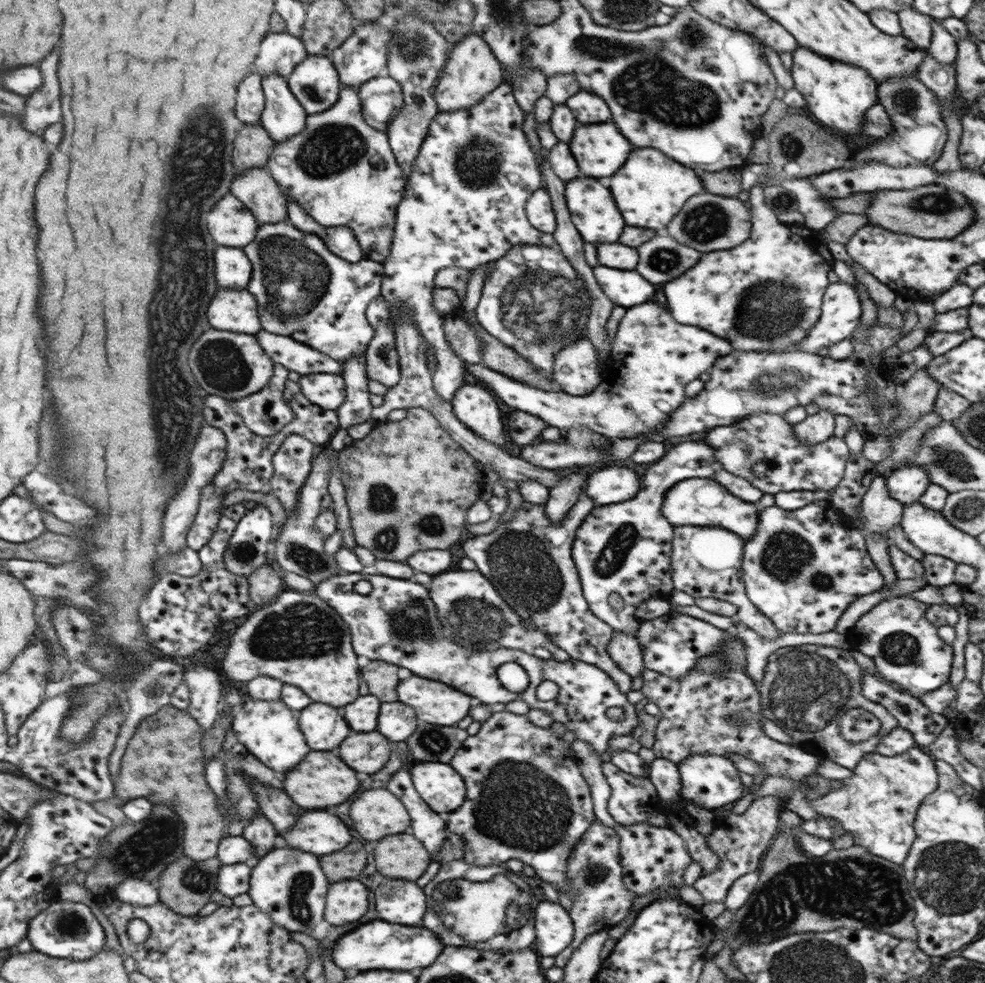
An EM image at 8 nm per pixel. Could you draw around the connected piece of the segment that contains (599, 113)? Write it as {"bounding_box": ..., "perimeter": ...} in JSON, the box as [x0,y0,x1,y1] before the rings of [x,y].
{"bounding_box":[568,90,610,124],"perimeter":[[[580,90],[578,94],[574,93],[568,99],[568,108],[584,124],[598,124],[610,120],[610,110],[606,102],[596,94],[588,94]]]}

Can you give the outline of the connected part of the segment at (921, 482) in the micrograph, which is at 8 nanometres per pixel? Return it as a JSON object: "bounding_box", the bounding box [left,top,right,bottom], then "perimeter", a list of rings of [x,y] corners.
{"bounding_box":[885,466,931,504],"perimeter":[[[920,466],[900,467],[885,477],[890,498],[905,504],[917,503],[931,484],[927,470]]]}

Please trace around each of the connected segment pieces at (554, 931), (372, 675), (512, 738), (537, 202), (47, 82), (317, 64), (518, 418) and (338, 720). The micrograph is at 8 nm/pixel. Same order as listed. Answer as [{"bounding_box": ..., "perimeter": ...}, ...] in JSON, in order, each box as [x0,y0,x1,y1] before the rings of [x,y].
[{"bounding_box":[532,901,574,958],"perimeter":[[[540,901],[532,920],[536,935],[533,949],[540,958],[559,955],[574,938],[571,916],[558,902]]]},{"bounding_box":[362,660,398,702],"perimeter":[[[372,660],[362,670],[364,682],[370,688],[370,694],[376,696],[380,702],[396,702],[396,686],[398,686],[398,667],[395,664]]]},{"bounding_box":[444,710,597,901],"perimeter":[[[504,710],[492,713],[486,722],[481,723],[478,733],[470,735],[459,745],[449,765],[462,775],[467,788],[466,800],[461,807],[444,815],[447,831],[458,834],[466,844],[463,860],[476,867],[522,860],[534,869],[535,876],[554,884],[557,892],[565,893],[572,901],[578,898],[576,888],[566,881],[568,860],[597,817],[593,811],[591,788],[580,772],[571,745],[562,736],[557,737],[550,727],[536,726],[526,715]]]},{"bounding_box":[525,186,557,234],"perimeter":[[[544,186],[536,192],[532,192],[528,197],[525,206],[525,213],[529,223],[538,230],[553,234],[556,230],[557,222],[553,211],[550,195]]]},{"bounding_box":[24,52,62,134],"perimeter":[[[50,52],[46,60],[38,66],[44,78],[44,84],[34,92],[26,102],[24,122],[26,130],[42,134],[50,122],[62,120],[60,110],[60,86],[58,86],[58,56],[56,52]]]},{"bounding_box":[286,55,342,115],"perimeter":[[[307,55],[286,79],[308,115],[334,106],[342,85],[331,59],[320,55]]]},{"bounding_box":[508,411,547,447],"perimeter":[[[523,411],[508,414],[508,430],[512,442],[519,447],[536,444],[538,436],[547,428],[541,419],[531,416]]]},{"bounding_box":[298,704,350,750],"perimeter":[[[310,704],[298,715],[300,728],[312,750],[334,750],[350,734],[338,708],[328,704]]]}]

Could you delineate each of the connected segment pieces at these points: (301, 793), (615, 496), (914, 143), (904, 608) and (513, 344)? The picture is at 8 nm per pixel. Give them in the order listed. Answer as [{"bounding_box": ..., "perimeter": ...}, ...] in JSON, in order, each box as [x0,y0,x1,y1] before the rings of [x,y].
[{"bounding_box":[284,752,360,808],"perimeter":[[[310,752],[292,772],[284,778],[284,790],[288,796],[302,808],[326,808],[346,802],[360,786],[360,780],[356,778],[356,772],[348,768],[338,756],[332,752]]]},{"bounding_box":[584,468,642,506],"perimeter":[[[604,468],[594,472],[587,482],[584,492],[596,506],[630,500],[642,488],[640,476],[630,468]]]},{"bounding_box":[848,76,947,168],"perimeter":[[[915,76],[889,78],[877,88],[878,103],[889,112],[893,131],[884,138],[876,138],[870,146],[862,148],[850,158],[848,168],[862,163],[884,163],[893,167],[932,166],[941,156],[947,141],[947,128],[942,108],[935,94]]]},{"bounding_box":[852,596,952,698],"perimeter":[[[912,596],[888,598],[863,614],[852,631],[859,636],[855,650],[869,656],[886,681],[919,698],[948,683],[952,672],[952,645],[938,637],[937,628],[925,617],[928,604]]]},{"bounding_box":[475,244,588,375],"perimeter":[[[519,244],[513,246],[502,258],[495,260],[495,264],[491,268],[489,275],[485,278],[484,286],[482,287],[481,299],[475,308],[475,317],[477,323],[490,335],[495,336],[498,340],[501,340],[510,349],[520,354],[520,357],[524,357],[528,363],[534,365],[534,368],[540,372],[546,372],[546,375],[553,375],[552,366],[554,366],[554,357],[560,353],[563,349],[566,349],[568,344],[579,339],[579,336],[583,334],[583,330],[587,328],[587,308],[588,308],[588,296],[584,296],[584,288],[582,287],[582,280],[578,276],[576,269],[570,264],[570,261],[563,256],[562,252],[556,252],[552,250],[552,247],[531,244]]]}]

